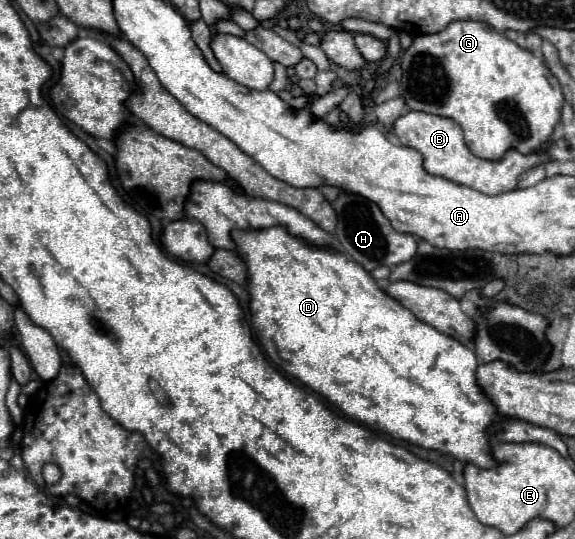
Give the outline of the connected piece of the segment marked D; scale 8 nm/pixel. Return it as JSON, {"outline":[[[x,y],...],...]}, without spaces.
{"outline":[[[269,227],[269,229],[261,229],[261,231],[233,231],[233,239],[237,239],[237,255],[241,257],[241,261],[249,269],[249,285],[251,285],[249,295],[251,295],[251,313],[253,313],[255,337],[263,345],[269,359],[277,367],[281,367],[285,373],[299,379],[307,387],[311,387],[315,393],[321,393],[325,399],[335,403],[351,419],[357,419],[357,421],[361,421],[373,429],[379,429],[379,431],[391,435],[393,439],[401,439],[401,441],[419,445],[419,447],[429,449],[429,451],[453,455],[457,461],[471,463],[471,465],[477,465],[481,469],[491,469],[491,467],[499,465],[491,453],[491,441],[493,439],[489,435],[489,429],[493,427],[495,421],[501,419],[501,415],[499,415],[497,407],[493,405],[493,401],[483,393],[483,389],[477,383],[475,375],[477,375],[479,361],[477,361],[475,351],[469,345],[463,345],[461,341],[457,341],[457,339],[437,331],[435,327],[419,321],[409,309],[405,309],[401,303],[397,303],[393,297],[389,297],[383,289],[379,289],[379,285],[375,283],[371,273],[367,273],[359,263],[347,261],[345,255],[339,253],[337,249],[319,249],[319,247],[307,245],[303,239],[289,235],[285,231],[285,227]]]}

